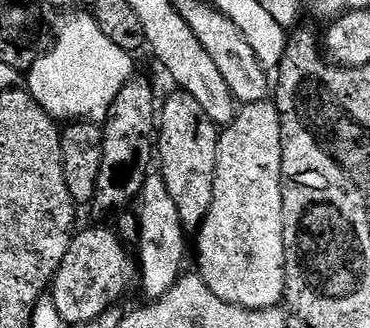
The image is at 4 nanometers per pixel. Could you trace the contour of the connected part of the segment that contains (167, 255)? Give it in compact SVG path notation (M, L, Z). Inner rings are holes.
M160 174L146 176L145 185L139 197L140 204L139 231L135 241L135 247L141 251L141 256L139 255L139 288L145 291L145 300L152 302L161 300L163 294L167 294L167 290L171 290L171 286L175 286L175 282L181 279L183 275L181 267L185 264L185 235L187 235L187 229L185 223L179 218L179 210L176 209L175 202L167 190L167 182Z

